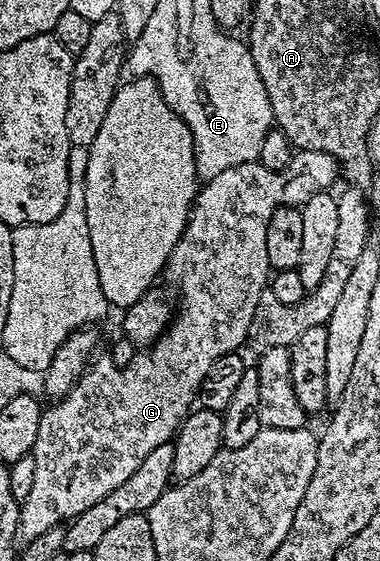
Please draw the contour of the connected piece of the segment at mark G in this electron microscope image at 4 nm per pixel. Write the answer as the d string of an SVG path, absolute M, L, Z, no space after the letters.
M303 149L294 152L291 163L286 169L271 171L256 160L251 163L243 163L239 167L231 167L227 171L215 175L215 179L204 182L198 188L197 197L193 201L193 210L189 213L189 221L185 225L185 230L179 239L179 243L175 243L175 251L171 251L169 262L167 262L163 270L164 280L169 280L177 288L177 297L181 300L178 305L176 302L175 312L172 314L169 324L165 326L165 332L144 351L138 352L133 361L127 363L127 367L122 369L108 355L98 356L86 369L84 375L73 384L71 391L56 403L53 403L50 409L48 406L42 412L39 419L39 435L35 435L35 443L31 454L33 478L29 481L29 490L26 491L25 497L23 493L23 500L20 502L21 514L17 524L18 542L30 541L37 538L38 535L43 535L43 531L47 531L51 527L65 525L72 521L80 513L87 511L87 507L92 507L94 503L99 503L99 499L103 499L103 495L111 495L111 491L115 491L115 487L120 487L122 483L127 483L127 479L131 479L131 474L138 469L139 463L143 463L143 459L147 459L147 455L151 455L151 451L155 451L155 447L172 442L182 421L189 416L194 408L197 393L201 390L201 384L203 383L203 375L207 375L207 370L211 367L211 363L215 363L215 359L219 359L222 355L238 352L242 348L240 345L244 346L246 344L251 319L255 315L255 307L259 307L259 295L263 295L263 291L271 280L271 270L267 259L267 223L271 219L271 215L283 205L292 205L294 207L305 205L311 195L332 190L334 188L332 185L336 181L339 181L339 166L334 157L327 155L323 151L307 151Z

